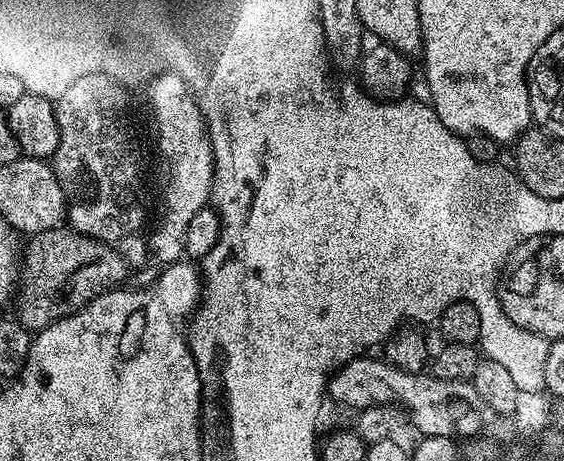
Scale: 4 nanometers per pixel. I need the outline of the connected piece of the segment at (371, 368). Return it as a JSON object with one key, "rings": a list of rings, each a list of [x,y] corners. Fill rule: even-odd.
{"rings":[[[357,355],[345,361],[329,376],[326,386],[327,396],[332,396],[340,405],[349,405],[352,411],[369,409],[372,405],[395,405],[402,410],[403,416],[417,429],[417,434],[426,437],[451,437],[453,439],[471,439],[473,437],[490,437],[500,439],[504,433],[503,416],[487,401],[478,395],[471,380],[438,378],[431,371],[408,373],[387,360],[369,355]]]}

